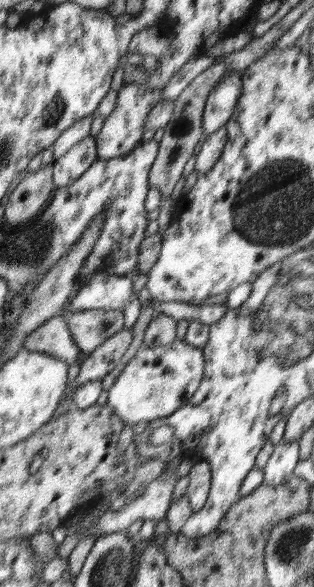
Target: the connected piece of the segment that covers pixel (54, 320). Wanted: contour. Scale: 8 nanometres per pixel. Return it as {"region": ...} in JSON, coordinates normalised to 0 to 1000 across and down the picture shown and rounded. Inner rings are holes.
{"region":[[[188,535],[159,542],[83,574],[73,593],[83,598],[127,600],[188,610],[210,615],[223,625],[242,622],[258,600],[242,591],[210,550],[210,542]]]}

